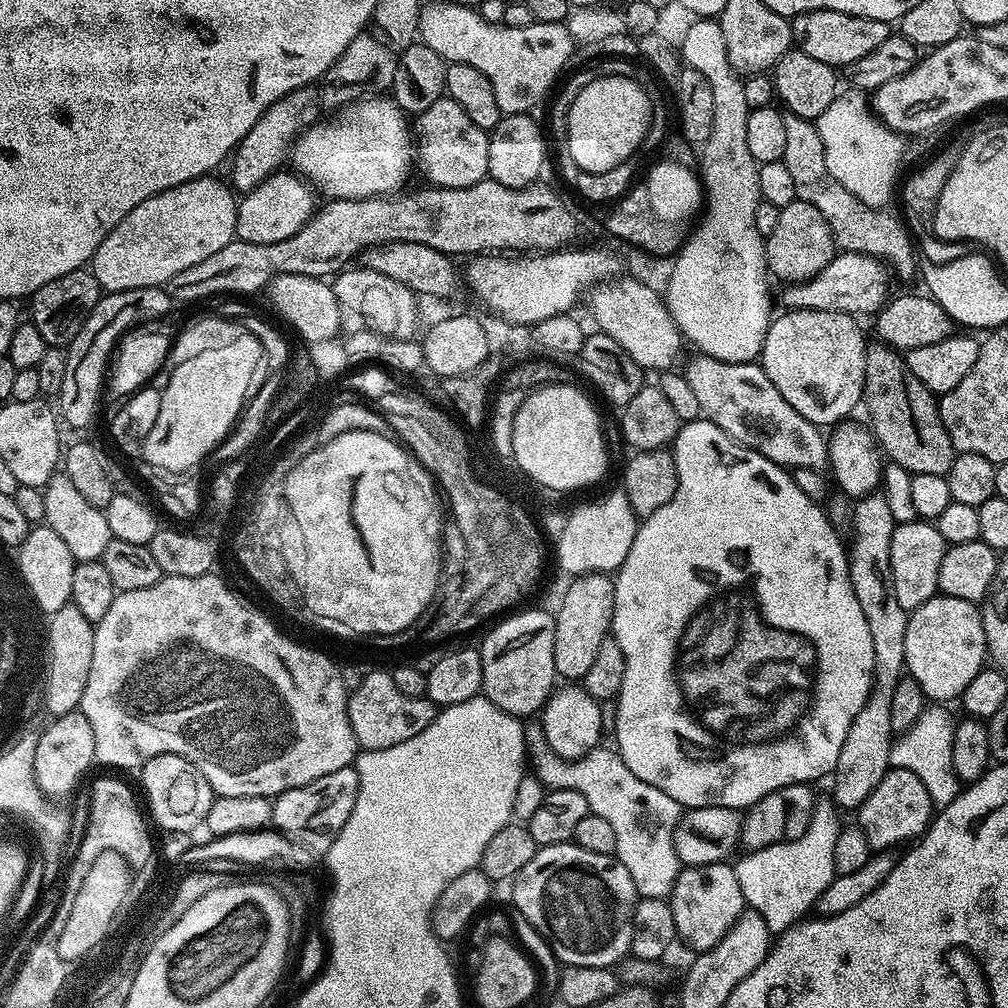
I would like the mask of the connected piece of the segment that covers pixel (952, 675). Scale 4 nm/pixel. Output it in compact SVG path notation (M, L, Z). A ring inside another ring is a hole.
M937 594L922 606L911 609L906 626L904 666L929 701L948 702L944 700L963 697L974 674L985 667L987 651L984 618L973 601Z

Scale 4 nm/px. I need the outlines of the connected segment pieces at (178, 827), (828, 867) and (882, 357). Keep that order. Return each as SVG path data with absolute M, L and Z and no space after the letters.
M158 754L144 761L138 775L144 783L143 799L151 819L156 819L171 834L188 833L210 814L214 801L212 786L206 774L202 774L202 770L193 760L187 760L185 756L178 754Z
M817 803L810 826L806 834L797 840L784 840L781 844L771 844L765 848L758 848L749 851L748 856L744 856L740 861L735 861L734 867L738 874L738 886L742 886L744 903L751 911L762 914L762 922L774 934L785 932L793 924L799 924L801 920L813 909L822 890L830 886L830 882L837 877L834 870L834 842L838 838L842 827L841 821L838 822L836 815L838 810L833 803Z
M881 344L869 347L862 404L868 407L868 416L872 419L870 431L876 437L881 453L891 463L902 466L913 476L947 476L958 453L950 442L946 426L942 426L937 397L908 373L905 357L896 349Z

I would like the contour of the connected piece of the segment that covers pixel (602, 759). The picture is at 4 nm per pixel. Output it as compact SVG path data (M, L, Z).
M539 723L531 724L524 729L526 756L530 761L531 771L544 783L545 789L578 790L578 794L586 798L588 811L610 822L610 827L618 837L614 855L622 862L622 866L626 866L626 870L630 870L637 897L645 900L663 900L671 897L672 888L675 887L682 871L675 846L676 827L682 815L680 804L674 802L670 794L662 794L658 786L642 782L642 778L638 778L634 770L626 766L619 751L601 746L580 760L564 760L558 754L554 754L554 750L550 750L543 727Z

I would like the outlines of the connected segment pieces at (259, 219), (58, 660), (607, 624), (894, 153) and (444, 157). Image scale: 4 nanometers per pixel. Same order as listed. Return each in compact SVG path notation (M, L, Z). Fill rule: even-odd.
M281 170L266 178L254 190L243 193L236 206L236 239L246 242L282 242L290 234L298 234L317 211L318 203L312 197L313 185L295 171Z
M71 603L62 606L62 610L51 613L52 615L52 644L53 657L52 678L43 685L42 704L48 707L46 710L49 717L65 716L77 711L82 702L82 694L86 690L86 682L90 678L90 658L94 658L94 634L95 627L85 616L77 610Z
M591 572L567 581L568 589L560 600L560 609L555 609L554 666L556 675L564 682L583 681L586 670L598 655L598 646L609 639L614 618L615 579L603 572Z
M855 90L841 91L834 98L834 102L830 102L830 106L826 106L826 110L821 116L814 121L818 134L822 138L822 146L826 154L826 170L830 170L830 174L834 178L838 178L838 182L842 182L842 186L846 186L846 190L850 190L850 194L854 194L854 198L858 198L866 206L871 208L883 209L884 204L892 196L892 191L897 191L898 180L896 184L896 175L899 174L900 168L904 164L904 145L905 137L899 132L891 132L880 120L876 119L870 109L870 100L865 93Z
M447 94L422 110L414 120L414 160L424 171L429 185L438 188L474 186L488 176L490 162L489 133L474 126L466 110L458 106Z

